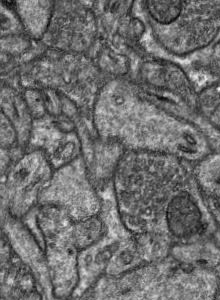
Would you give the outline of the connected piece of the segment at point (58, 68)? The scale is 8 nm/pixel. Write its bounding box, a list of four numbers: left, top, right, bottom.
[18,52,104,113]

